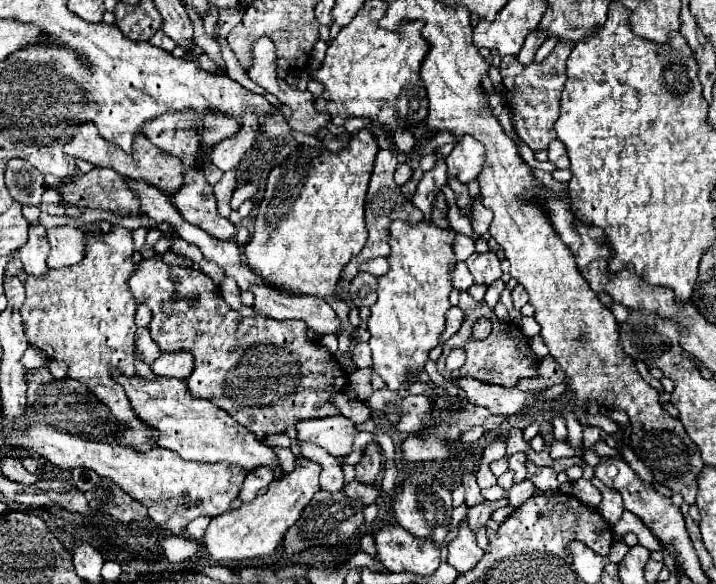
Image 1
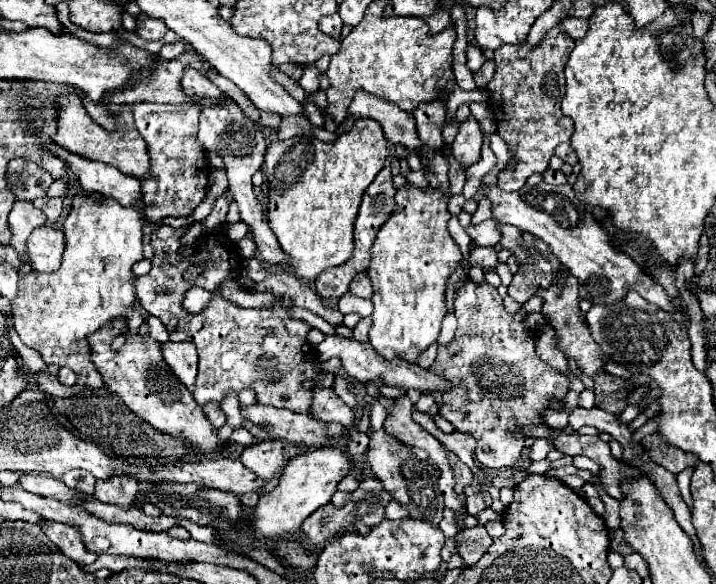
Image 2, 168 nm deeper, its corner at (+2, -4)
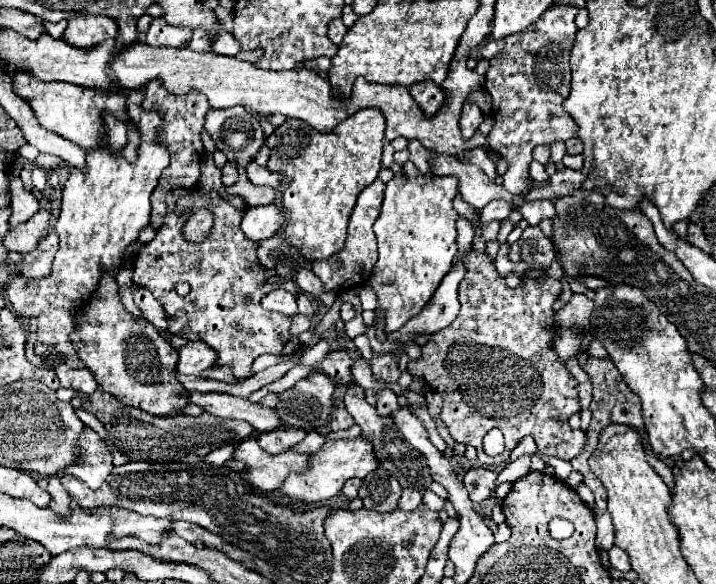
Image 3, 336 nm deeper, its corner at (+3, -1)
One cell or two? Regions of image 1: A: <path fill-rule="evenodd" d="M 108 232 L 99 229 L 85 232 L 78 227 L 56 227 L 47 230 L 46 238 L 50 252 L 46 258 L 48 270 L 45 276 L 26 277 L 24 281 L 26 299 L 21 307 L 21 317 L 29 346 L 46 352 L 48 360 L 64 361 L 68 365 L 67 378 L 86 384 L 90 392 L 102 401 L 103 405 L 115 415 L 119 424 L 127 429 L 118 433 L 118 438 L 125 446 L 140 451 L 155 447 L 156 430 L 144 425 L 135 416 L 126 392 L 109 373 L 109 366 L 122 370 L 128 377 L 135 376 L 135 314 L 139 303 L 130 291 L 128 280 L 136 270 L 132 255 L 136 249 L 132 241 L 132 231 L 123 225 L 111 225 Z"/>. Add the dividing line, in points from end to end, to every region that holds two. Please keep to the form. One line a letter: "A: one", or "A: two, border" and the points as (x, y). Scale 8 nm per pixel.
A: two, border (87, 232), (84, 256), (79, 261), (71, 265), (49, 268)

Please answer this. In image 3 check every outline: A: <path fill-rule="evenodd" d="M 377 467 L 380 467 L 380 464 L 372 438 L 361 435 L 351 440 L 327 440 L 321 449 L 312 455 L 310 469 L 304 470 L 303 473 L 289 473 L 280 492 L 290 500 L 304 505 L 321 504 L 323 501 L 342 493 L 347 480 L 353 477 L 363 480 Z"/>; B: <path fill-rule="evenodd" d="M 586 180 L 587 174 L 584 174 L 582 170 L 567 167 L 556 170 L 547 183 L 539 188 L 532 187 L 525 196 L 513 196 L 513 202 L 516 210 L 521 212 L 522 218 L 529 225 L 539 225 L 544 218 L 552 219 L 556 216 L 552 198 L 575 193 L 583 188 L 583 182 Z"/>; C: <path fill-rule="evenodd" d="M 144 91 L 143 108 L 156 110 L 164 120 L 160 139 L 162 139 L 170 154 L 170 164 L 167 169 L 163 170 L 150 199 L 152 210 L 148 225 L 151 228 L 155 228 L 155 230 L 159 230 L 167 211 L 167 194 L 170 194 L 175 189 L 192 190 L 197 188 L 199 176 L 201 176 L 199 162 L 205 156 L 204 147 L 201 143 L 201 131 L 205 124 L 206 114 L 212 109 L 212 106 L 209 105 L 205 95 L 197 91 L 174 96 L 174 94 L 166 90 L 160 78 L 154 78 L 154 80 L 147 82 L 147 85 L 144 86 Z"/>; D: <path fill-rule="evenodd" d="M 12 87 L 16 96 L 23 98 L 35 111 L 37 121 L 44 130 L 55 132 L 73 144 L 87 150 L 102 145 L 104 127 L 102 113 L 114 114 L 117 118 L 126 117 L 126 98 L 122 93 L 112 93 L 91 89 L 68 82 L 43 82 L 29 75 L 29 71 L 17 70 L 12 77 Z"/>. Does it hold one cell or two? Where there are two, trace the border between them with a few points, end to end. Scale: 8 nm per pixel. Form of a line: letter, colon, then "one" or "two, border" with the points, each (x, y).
A: one
B: two, border (524, 196), (528, 200), (542, 198), (551, 200)
C: one
D: one

